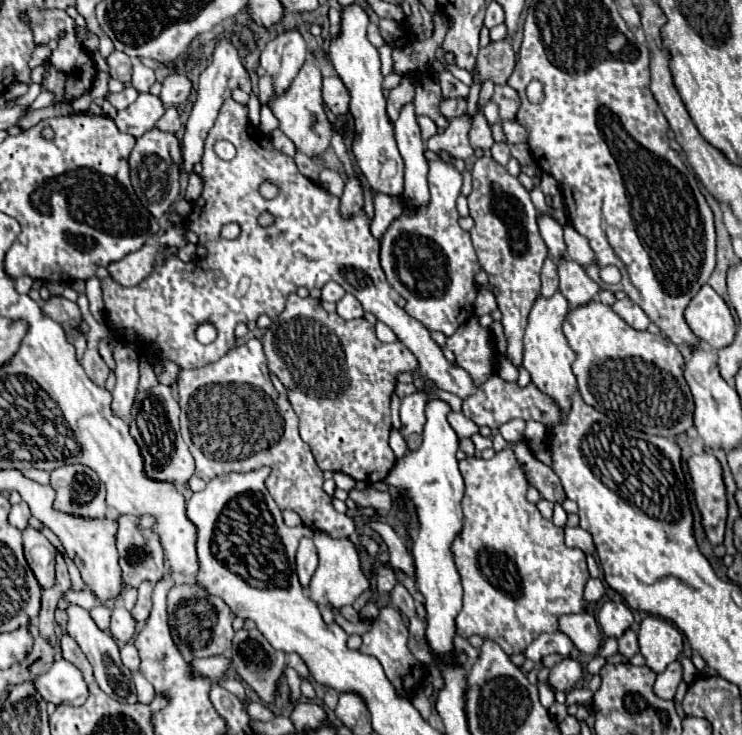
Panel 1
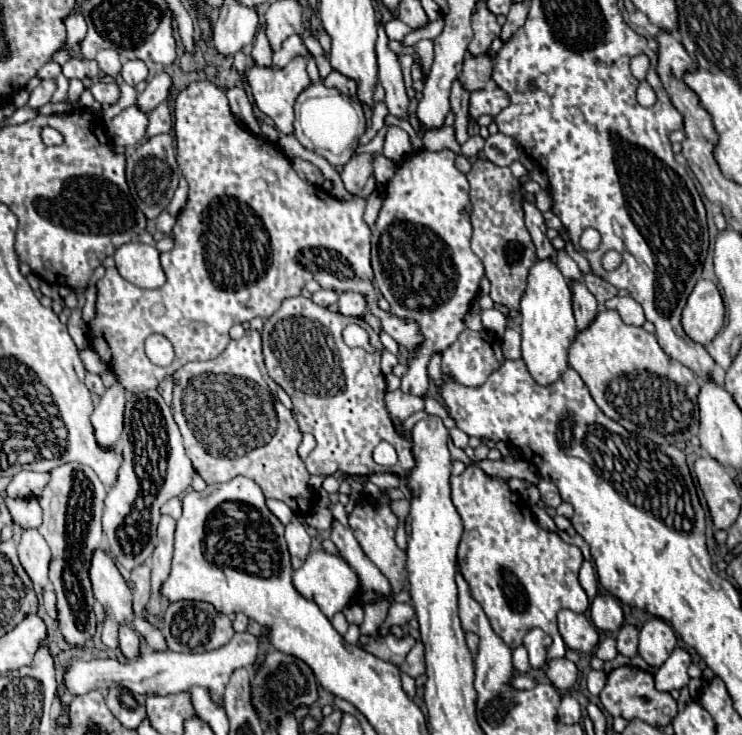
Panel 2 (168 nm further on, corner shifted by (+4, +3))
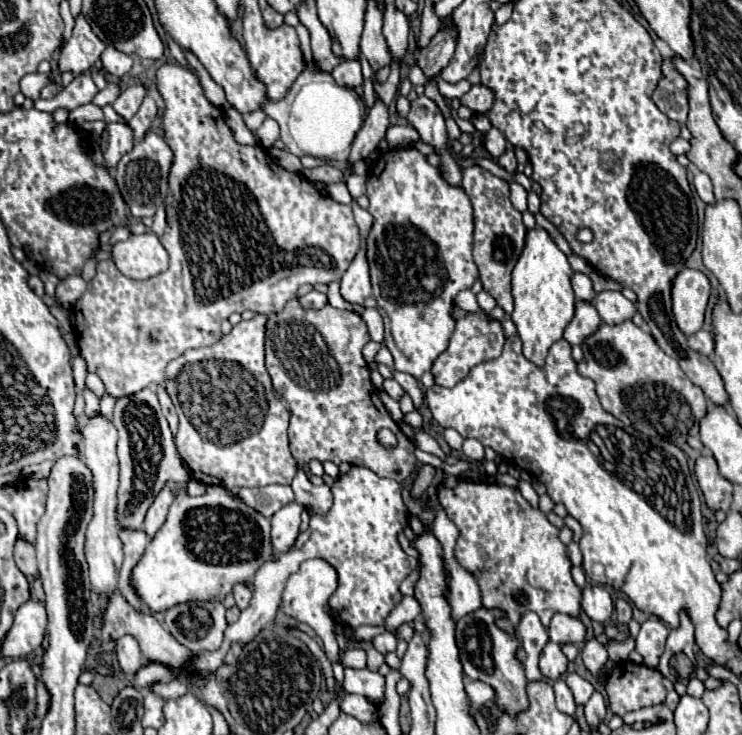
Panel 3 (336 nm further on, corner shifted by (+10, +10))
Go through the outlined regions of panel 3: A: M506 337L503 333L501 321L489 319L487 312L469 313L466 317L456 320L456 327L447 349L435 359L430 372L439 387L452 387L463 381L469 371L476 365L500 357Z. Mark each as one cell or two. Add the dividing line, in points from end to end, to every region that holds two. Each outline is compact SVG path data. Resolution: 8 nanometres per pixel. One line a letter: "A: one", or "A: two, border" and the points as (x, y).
A: one

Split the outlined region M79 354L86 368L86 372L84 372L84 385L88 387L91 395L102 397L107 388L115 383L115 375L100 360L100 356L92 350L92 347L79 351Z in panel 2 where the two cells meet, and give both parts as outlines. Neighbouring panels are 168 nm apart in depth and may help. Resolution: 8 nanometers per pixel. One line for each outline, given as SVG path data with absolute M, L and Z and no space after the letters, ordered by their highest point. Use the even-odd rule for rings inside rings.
M92 347L79 351L79 354L86 368L86 372L91 372L92 374L100 376L106 389L115 383L115 375L111 373L110 368L100 360L100 356L92 350Z
M84 372L84 385L88 387L91 395L96 395L102 397L107 390L103 384L103 380L100 379L100 376L92 374L91 372Z

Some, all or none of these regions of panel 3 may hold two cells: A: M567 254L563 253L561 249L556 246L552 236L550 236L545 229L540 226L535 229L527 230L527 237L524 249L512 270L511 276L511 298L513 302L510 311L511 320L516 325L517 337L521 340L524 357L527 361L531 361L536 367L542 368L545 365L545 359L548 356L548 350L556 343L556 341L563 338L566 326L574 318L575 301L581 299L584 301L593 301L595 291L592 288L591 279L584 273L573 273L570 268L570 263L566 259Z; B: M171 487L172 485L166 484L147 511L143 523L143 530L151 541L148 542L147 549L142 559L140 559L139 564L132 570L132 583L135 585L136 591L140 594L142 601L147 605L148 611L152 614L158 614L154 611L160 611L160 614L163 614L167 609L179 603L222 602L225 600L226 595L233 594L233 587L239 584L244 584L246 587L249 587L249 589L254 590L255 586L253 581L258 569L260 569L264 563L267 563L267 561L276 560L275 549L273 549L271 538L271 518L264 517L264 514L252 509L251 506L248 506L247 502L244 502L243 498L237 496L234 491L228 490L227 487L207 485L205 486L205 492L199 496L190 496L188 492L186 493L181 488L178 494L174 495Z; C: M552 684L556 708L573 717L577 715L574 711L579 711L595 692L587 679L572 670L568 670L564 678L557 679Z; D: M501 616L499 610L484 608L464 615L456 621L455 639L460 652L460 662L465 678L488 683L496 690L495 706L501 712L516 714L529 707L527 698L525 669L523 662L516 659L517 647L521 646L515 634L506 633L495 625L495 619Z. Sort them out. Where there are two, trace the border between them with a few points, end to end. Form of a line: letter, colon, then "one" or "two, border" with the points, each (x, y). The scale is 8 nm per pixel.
A: two, border (573, 273), (570, 276), (570, 286), (577, 298)
B: two, border (175, 495), (165, 516), (165, 521), (151, 539)
C: two, border (564, 678), (565, 684), (578, 708)
D: one

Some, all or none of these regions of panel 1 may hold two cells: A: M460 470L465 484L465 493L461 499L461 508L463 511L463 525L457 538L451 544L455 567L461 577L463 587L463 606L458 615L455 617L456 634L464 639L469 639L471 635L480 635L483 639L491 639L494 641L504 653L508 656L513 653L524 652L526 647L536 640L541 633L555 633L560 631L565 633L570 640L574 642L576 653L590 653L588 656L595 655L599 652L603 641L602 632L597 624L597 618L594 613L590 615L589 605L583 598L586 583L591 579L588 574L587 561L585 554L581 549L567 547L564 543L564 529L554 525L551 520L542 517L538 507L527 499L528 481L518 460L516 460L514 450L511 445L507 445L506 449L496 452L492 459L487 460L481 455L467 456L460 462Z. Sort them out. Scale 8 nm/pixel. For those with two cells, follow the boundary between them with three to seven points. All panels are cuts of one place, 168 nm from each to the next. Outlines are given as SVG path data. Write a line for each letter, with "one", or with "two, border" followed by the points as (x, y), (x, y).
A: two, border (588, 610), (563, 614), (557, 620), (559, 629)

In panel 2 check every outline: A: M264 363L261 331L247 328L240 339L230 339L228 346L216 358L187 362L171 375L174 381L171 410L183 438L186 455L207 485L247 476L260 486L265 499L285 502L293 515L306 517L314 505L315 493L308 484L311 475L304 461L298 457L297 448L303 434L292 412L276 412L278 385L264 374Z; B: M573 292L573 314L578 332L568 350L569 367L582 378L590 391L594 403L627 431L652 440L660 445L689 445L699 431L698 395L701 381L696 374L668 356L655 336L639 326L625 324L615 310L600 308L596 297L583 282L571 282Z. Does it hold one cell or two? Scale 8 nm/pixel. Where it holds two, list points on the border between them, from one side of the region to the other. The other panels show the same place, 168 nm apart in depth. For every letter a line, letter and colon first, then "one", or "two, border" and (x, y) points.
A: one
B: two, border (600, 308), (586, 327), (578, 332)

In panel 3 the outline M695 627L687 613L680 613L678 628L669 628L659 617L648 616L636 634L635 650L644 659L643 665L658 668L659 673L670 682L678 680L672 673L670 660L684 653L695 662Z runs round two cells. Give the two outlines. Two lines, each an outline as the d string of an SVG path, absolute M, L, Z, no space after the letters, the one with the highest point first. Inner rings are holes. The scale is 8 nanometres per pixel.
M680 613L680 625L678 628L671 628L664 653L660 656L659 665L657 666L659 673L669 679L670 682L678 680L677 676L672 673L670 660L676 654L684 653L691 661L695 662L695 627L692 620L688 618L687 613Z
M648 616L646 618L635 638L635 650L644 658L643 665L657 668L669 634L669 626L659 617Z

